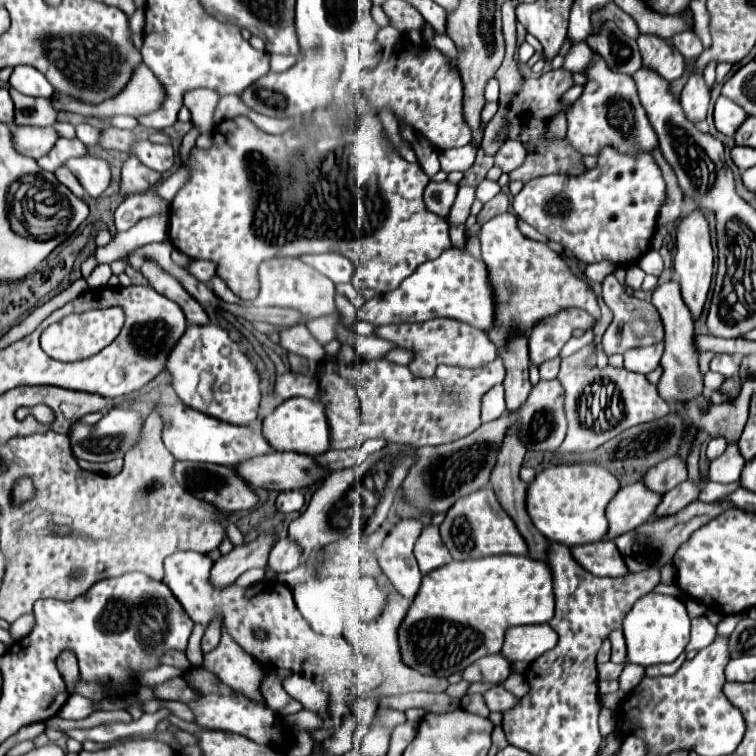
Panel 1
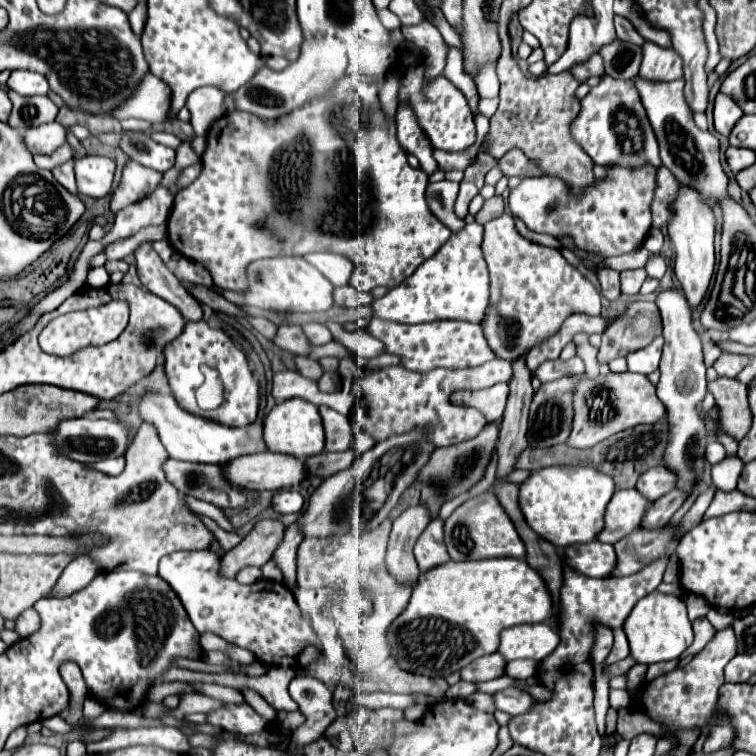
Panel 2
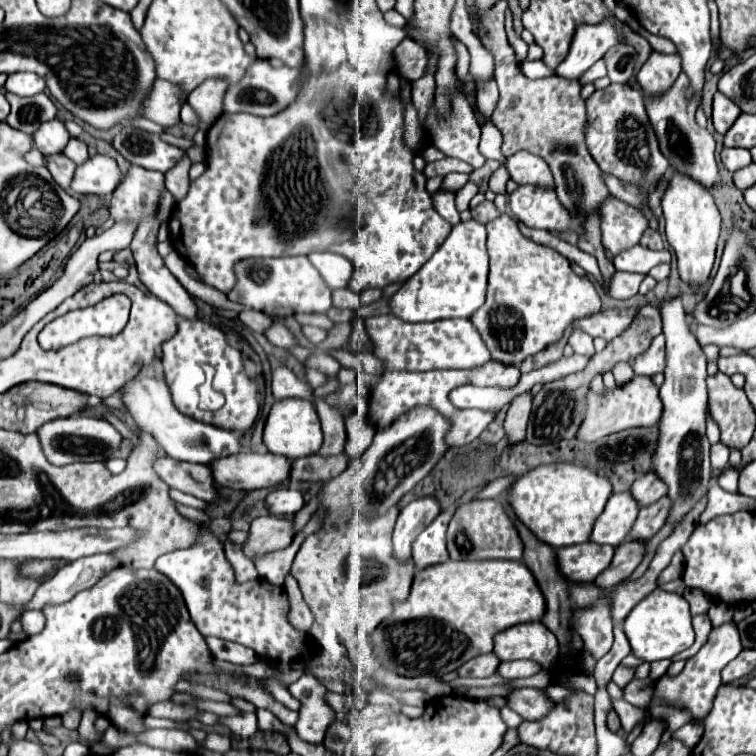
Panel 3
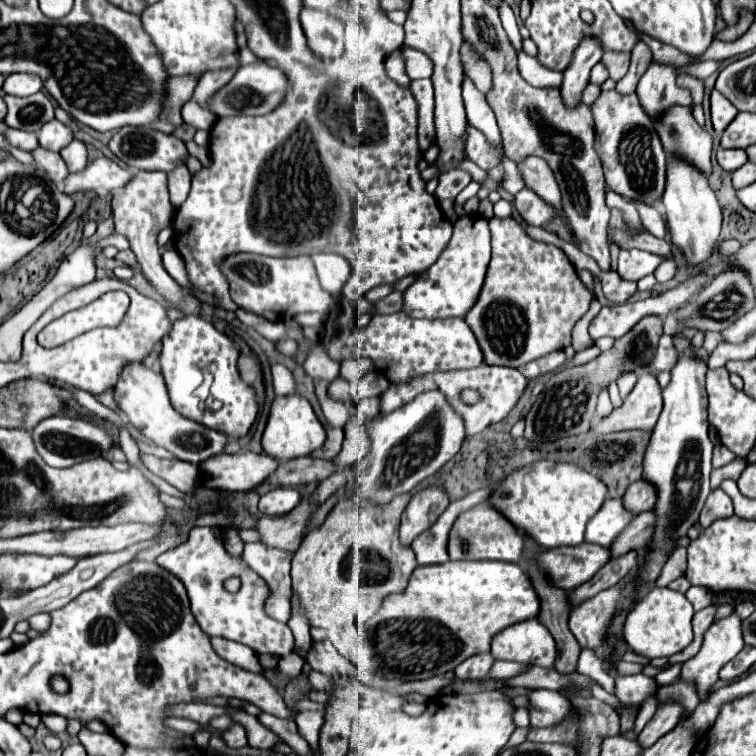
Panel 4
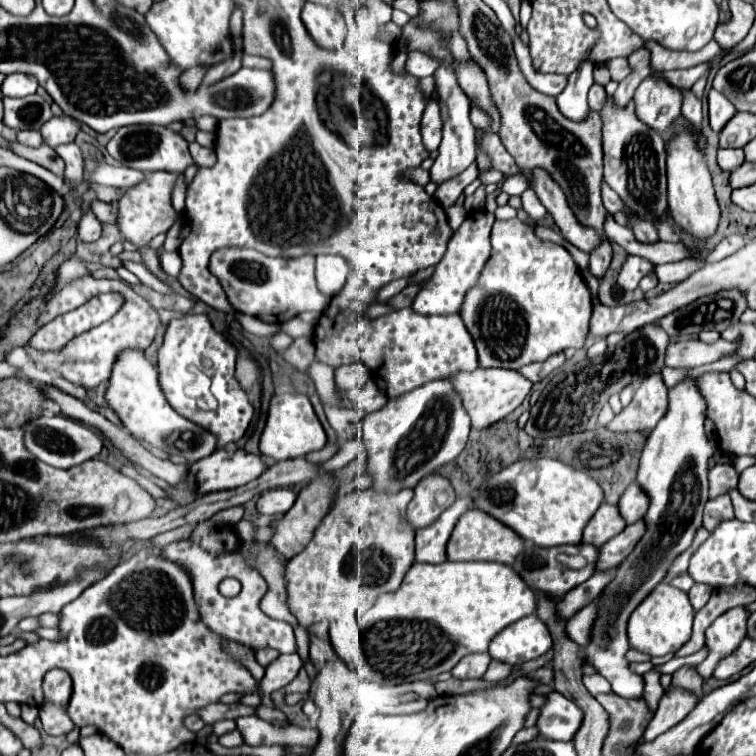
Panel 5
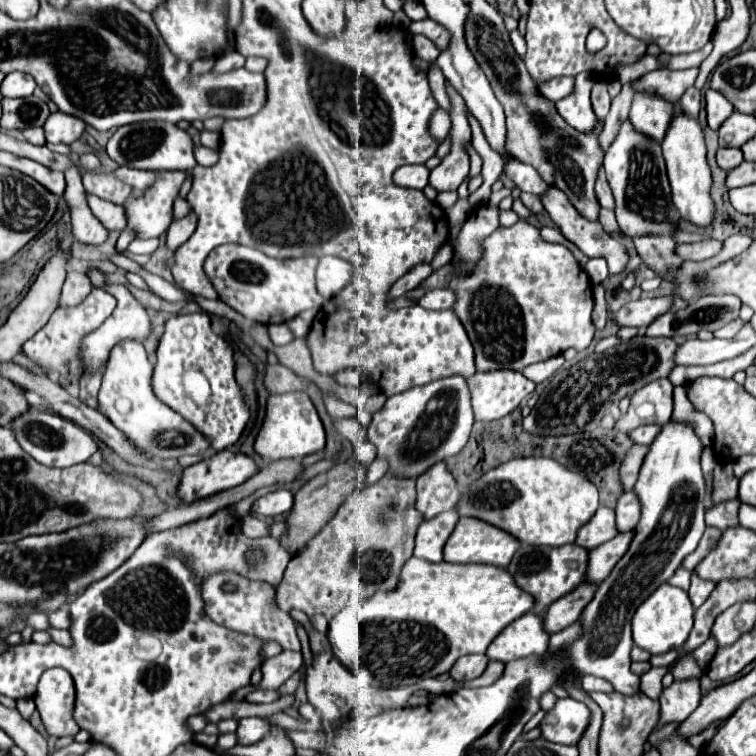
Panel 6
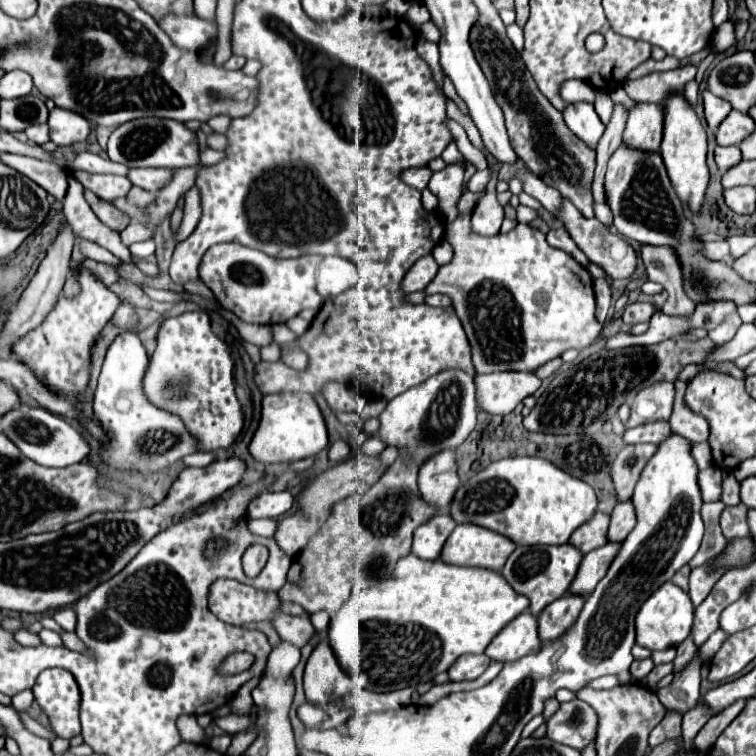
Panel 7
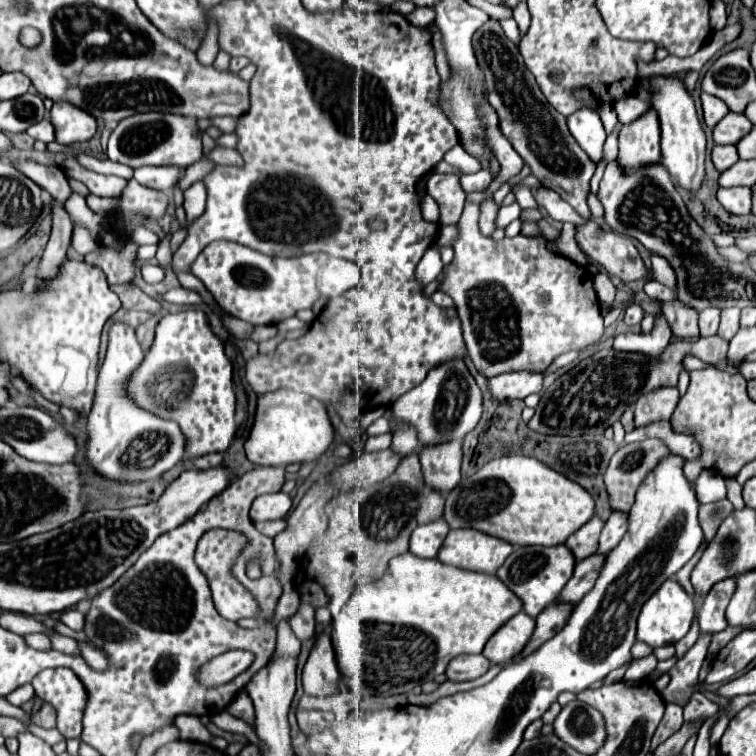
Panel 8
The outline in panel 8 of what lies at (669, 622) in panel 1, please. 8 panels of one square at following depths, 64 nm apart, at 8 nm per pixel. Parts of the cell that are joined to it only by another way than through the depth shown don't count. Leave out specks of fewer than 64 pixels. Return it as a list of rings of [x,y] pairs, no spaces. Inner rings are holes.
[[[668,578],[644,604],[640,616],[638,616],[638,640],[650,644],[652,648],[666,646],[666,644],[676,644],[680,638],[686,636],[690,630],[692,618],[694,618],[694,600],[684,592],[684,588],[674,580]]]

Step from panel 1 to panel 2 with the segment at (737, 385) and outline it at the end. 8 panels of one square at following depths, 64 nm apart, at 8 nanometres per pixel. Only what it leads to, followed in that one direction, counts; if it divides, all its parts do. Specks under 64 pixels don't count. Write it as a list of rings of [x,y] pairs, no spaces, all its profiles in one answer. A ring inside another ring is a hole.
[[[718,376],[714,382],[708,382],[708,390],[716,398],[718,422],[722,430],[740,442],[752,426],[752,412],[748,408],[746,386],[736,382],[734,378],[730,380]]]

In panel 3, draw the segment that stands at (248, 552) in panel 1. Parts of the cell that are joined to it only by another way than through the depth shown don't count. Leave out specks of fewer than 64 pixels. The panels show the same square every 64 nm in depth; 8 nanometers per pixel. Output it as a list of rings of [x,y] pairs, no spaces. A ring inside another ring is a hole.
[[[260,516],[250,526],[250,538],[244,544],[244,554],[248,558],[282,550],[290,546],[294,538],[294,518],[276,518],[276,516]]]

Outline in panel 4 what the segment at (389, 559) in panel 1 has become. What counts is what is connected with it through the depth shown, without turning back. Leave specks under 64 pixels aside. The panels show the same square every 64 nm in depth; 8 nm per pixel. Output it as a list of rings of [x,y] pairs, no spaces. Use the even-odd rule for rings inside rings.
[[[438,486],[418,490],[402,514],[400,524],[402,544],[410,544],[420,532],[430,528],[438,520],[438,516],[448,508],[448,504],[450,504],[448,494]]]

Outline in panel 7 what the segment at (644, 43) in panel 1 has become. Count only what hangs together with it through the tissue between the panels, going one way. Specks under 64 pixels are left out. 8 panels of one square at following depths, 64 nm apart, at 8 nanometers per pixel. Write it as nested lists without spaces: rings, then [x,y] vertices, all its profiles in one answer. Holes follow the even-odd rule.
[[[636,104],[630,110],[622,142],[630,150],[658,152],[662,142],[662,106],[660,104]]]

